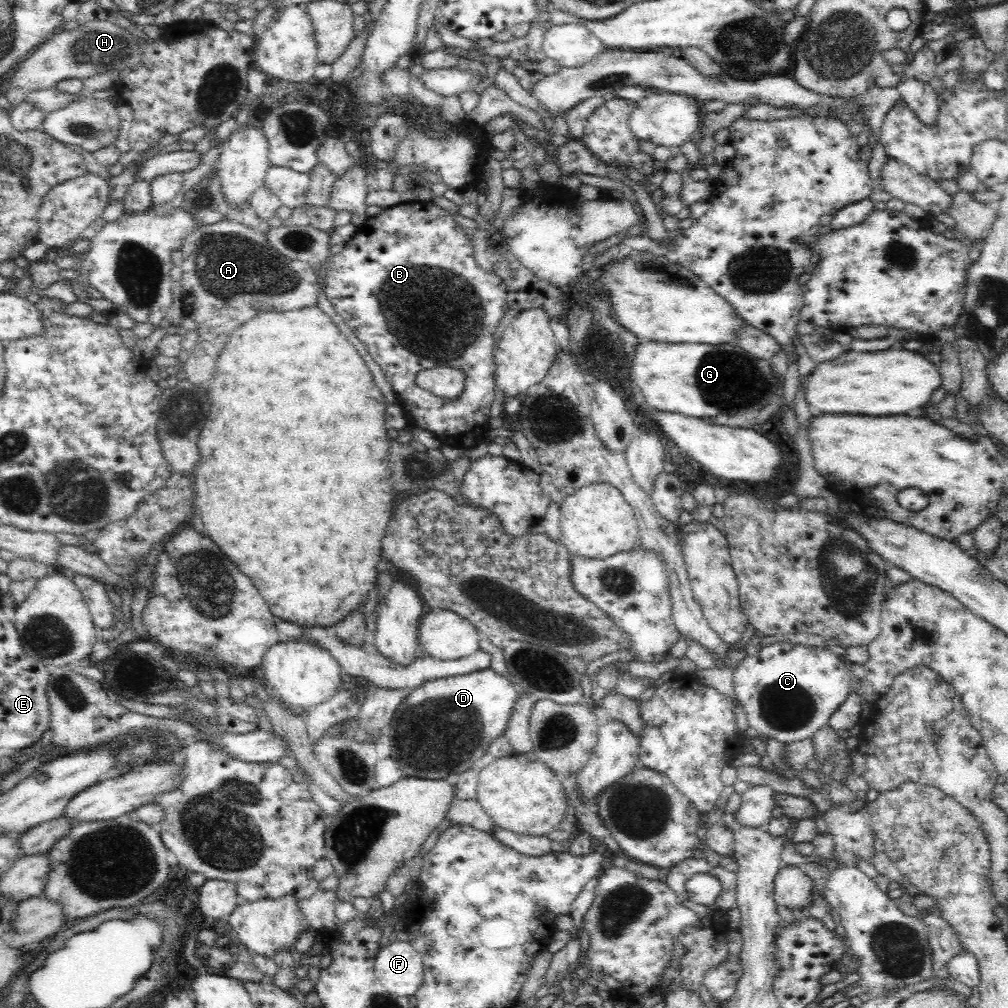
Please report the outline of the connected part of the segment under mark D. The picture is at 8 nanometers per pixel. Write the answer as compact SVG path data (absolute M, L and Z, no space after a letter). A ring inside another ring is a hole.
M491 668L424 682L420 688L409 690L398 706L392 756L407 777L454 778L472 768L491 741L505 734L520 693L510 678Z

